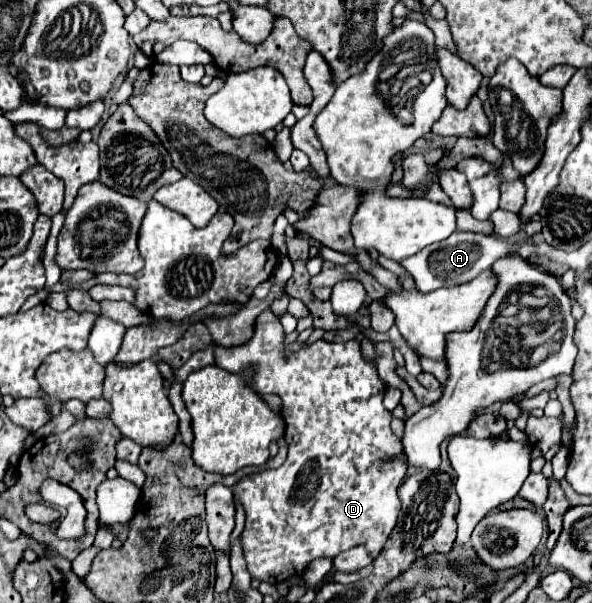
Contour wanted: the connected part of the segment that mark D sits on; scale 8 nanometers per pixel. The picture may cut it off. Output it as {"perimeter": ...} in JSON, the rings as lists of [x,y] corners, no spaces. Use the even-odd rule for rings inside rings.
{"perimeter":[[[265,310],[259,318],[257,318],[257,324],[255,324],[255,334],[253,338],[243,344],[243,346],[235,346],[235,348],[221,348],[221,346],[215,346],[215,362],[219,368],[223,370],[229,370],[229,372],[243,372],[243,370],[253,370],[251,374],[251,388],[255,388],[257,392],[261,394],[277,394],[281,400],[283,400],[283,408],[281,408],[281,416],[285,420],[285,440],[289,444],[289,454],[287,454],[287,460],[275,468],[275,470],[265,470],[265,472],[259,472],[259,474],[251,474],[251,476],[245,476],[243,480],[239,480],[233,488],[235,492],[235,498],[243,504],[245,508],[245,514],[247,514],[247,520],[245,520],[245,530],[243,530],[243,550],[245,550],[245,560],[247,560],[247,570],[253,578],[259,578],[261,582],[269,582],[269,584],[279,584],[283,580],[289,580],[297,574],[303,574],[303,570],[309,566],[311,560],[315,558],[321,558],[321,556],[329,556],[329,558],[335,558],[339,552],[345,552],[353,546],[367,546],[369,554],[373,558],[377,558],[379,550],[383,548],[383,544],[387,542],[391,530],[395,528],[397,524],[397,516],[399,516],[399,510],[401,510],[401,502],[399,502],[399,496],[397,496],[397,488],[401,484],[401,480],[405,478],[407,474],[407,468],[385,468],[387,464],[387,458],[403,458],[403,444],[397,436],[393,436],[391,432],[391,412],[383,406],[383,394],[385,394],[385,384],[383,380],[377,376],[375,372],[375,364],[367,362],[361,354],[361,346],[357,340],[349,340],[345,344],[331,344],[331,342],[325,342],[325,340],[317,340],[315,344],[311,344],[309,348],[301,348],[299,352],[291,354],[289,358],[285,358],[285,334],[283,334],[283,328],[279,324],[279,320],[275,318],[275,314],[271,310]]]}

